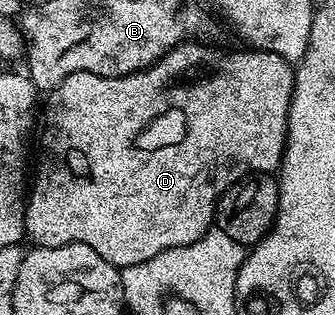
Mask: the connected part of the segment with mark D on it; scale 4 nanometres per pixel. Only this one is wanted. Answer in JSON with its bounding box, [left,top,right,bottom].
[23,41,295,269]

